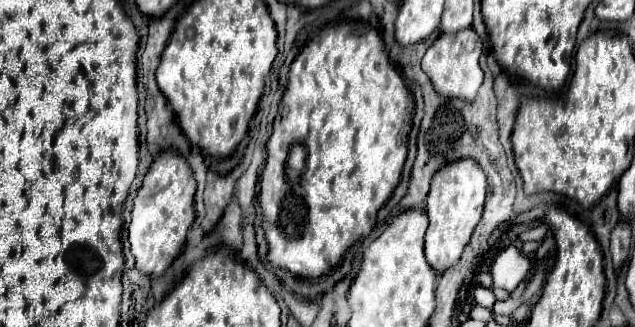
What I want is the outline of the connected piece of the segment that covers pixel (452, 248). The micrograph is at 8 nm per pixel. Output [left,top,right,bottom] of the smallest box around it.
[425,158,485,272]

